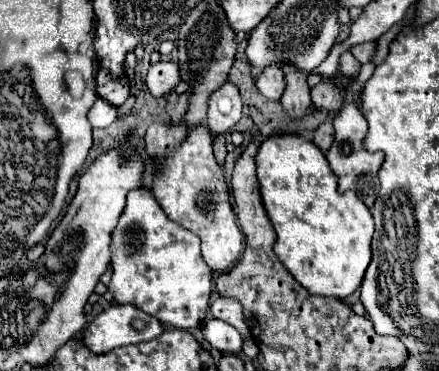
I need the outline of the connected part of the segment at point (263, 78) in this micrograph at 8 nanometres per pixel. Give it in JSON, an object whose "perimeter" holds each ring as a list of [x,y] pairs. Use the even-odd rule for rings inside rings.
{"perimeter":[[[278,67],[266,69],[266,71],[258,77],[256,87],[258,87],[258,91],[260,91],[264,97],[268,97],[268,99],[272,99],[272,101],[280,101],[282,93],[286,91],[284,71],[278,69]]]}

